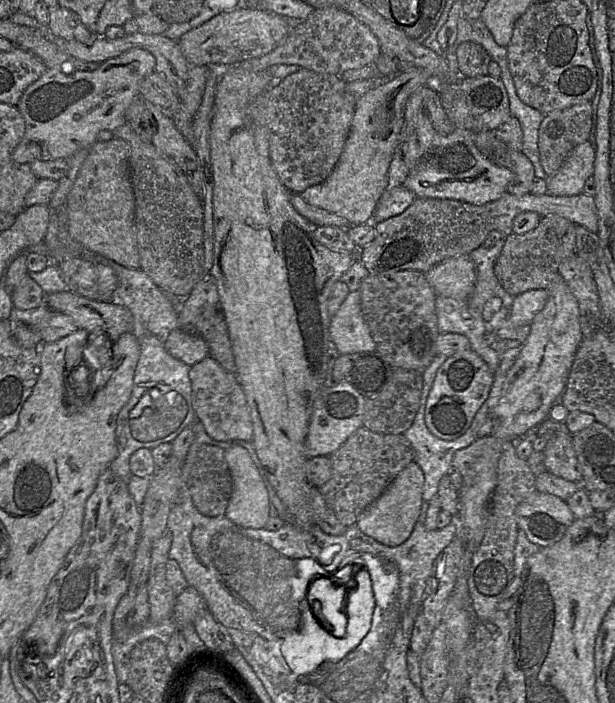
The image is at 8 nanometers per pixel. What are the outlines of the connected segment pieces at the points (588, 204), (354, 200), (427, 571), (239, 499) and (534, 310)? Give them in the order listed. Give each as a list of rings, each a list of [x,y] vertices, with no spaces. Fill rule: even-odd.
[[[504,191],[497,199],[481,205],[455,199],[416,197],[402,213],[374,225],[375,237],[367,246],[358,249],[358,260],[369,275],[398,270],[426,273],[447,258],[469,255],[483,244],[491,231],[499,231],[505,236],[512,233],[513,219],[523,211],[533,211],[540,216],[557,214],[591,232],[597,233],[598,230],[594,196],[584,191],[575,195],[558,195],[549,191],[513,195]]]
[[[402,65],[402,69],[391,78],[376,76],[372,87],[361,95],[355,104],[349,131],[337,162],[327,178],[306,188],[300,197],[307,203],[345,218],[351,225],[370,222],[375,207],[387,187],[387,176],[391,158],[399,143],[399,134],[406,123],[412,120],[415,110],[422,110],[421,86],[428,84],[430,75],[422,68]]]
[[[427,511],[420,512],[417,523],[410,537],[402,544],[390,547],[379,543],[371,537],[356,537],[348,547],[350,554],[370,553],[381,559],[394,562],[399,570],[400,587],[398,598],[401,608],[407,608],[402,616],[402,622],[413,625],[420,613],[420,602],[423,599],[427,581],[432,574],[435,560],[450,542],[457,536],[457,525],[451,525],[442,529],[427,530],[424,526]]]
[[[232,446],[225,450],[225,460],[232,478],[232,494],[225,517],[240,528],[265,529],[270,518],[269,492],[266,478],[255,465],[249,452],[242,446]]]
[[[531,289],[514,296],[510,320],[515,326],[529,325],[548,300],[548,289]]]

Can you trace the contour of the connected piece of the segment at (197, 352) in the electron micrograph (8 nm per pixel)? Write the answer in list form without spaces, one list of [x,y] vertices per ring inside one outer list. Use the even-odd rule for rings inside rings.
[[[180,328],[170,332],[165,349],[172,357],[190,367],[209,355],[208,345],[199,334],[190,334]]]

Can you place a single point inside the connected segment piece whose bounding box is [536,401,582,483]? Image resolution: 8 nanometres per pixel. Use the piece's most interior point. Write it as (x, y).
(559, 458)

